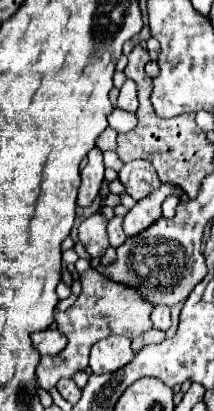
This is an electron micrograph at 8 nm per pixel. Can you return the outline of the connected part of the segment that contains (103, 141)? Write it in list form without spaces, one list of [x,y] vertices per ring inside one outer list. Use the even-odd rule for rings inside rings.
[[[106,129],[100,137],[98,137],[98,141],[96,141],[96,147],[98,149],[102,149],[102,151],[108,151],[108,149],[116,149],[116,131],[114,129]]]

